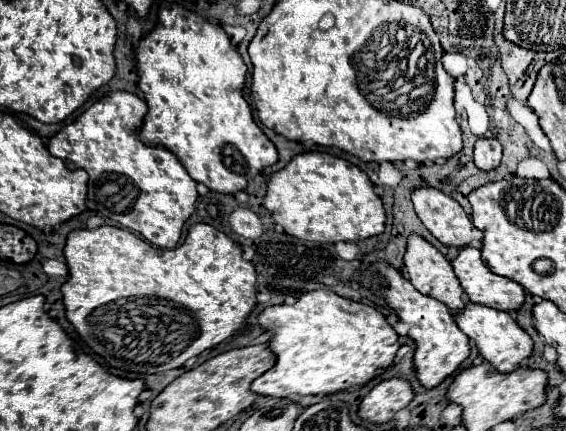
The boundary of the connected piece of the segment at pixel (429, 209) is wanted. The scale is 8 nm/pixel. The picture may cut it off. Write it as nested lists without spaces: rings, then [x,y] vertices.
[[[420,185],[412,191],[414,211],[426,229],[444,245],[478,245],[482,233],[472,225],[464,207],[432,185]]]

